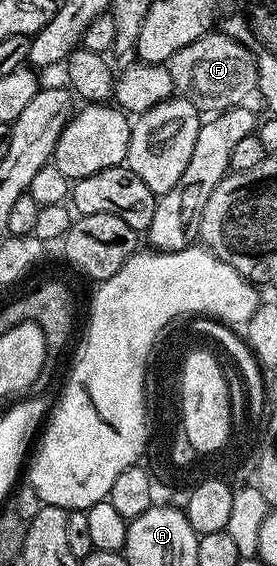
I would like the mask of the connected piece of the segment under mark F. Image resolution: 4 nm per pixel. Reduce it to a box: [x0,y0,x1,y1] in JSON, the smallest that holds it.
[168,33,258,113]

